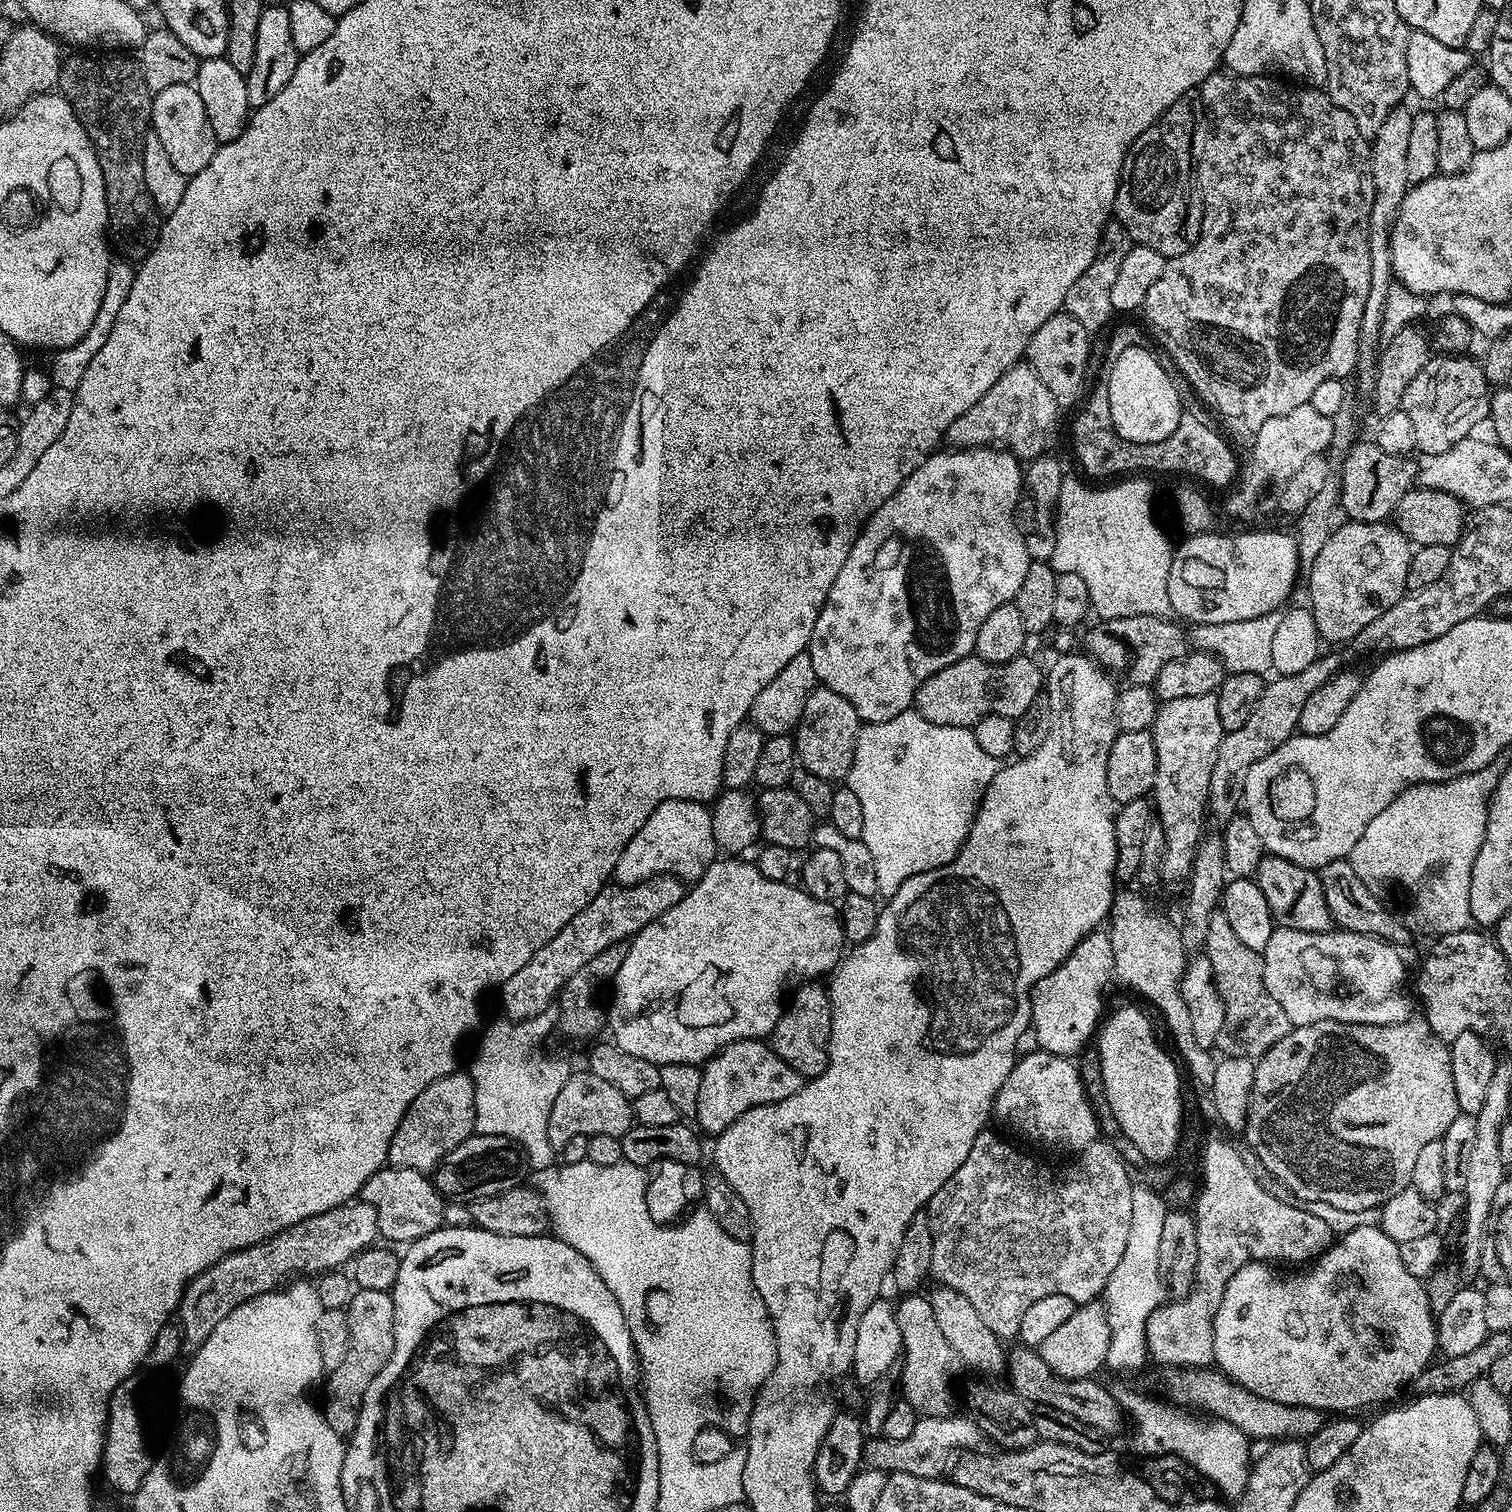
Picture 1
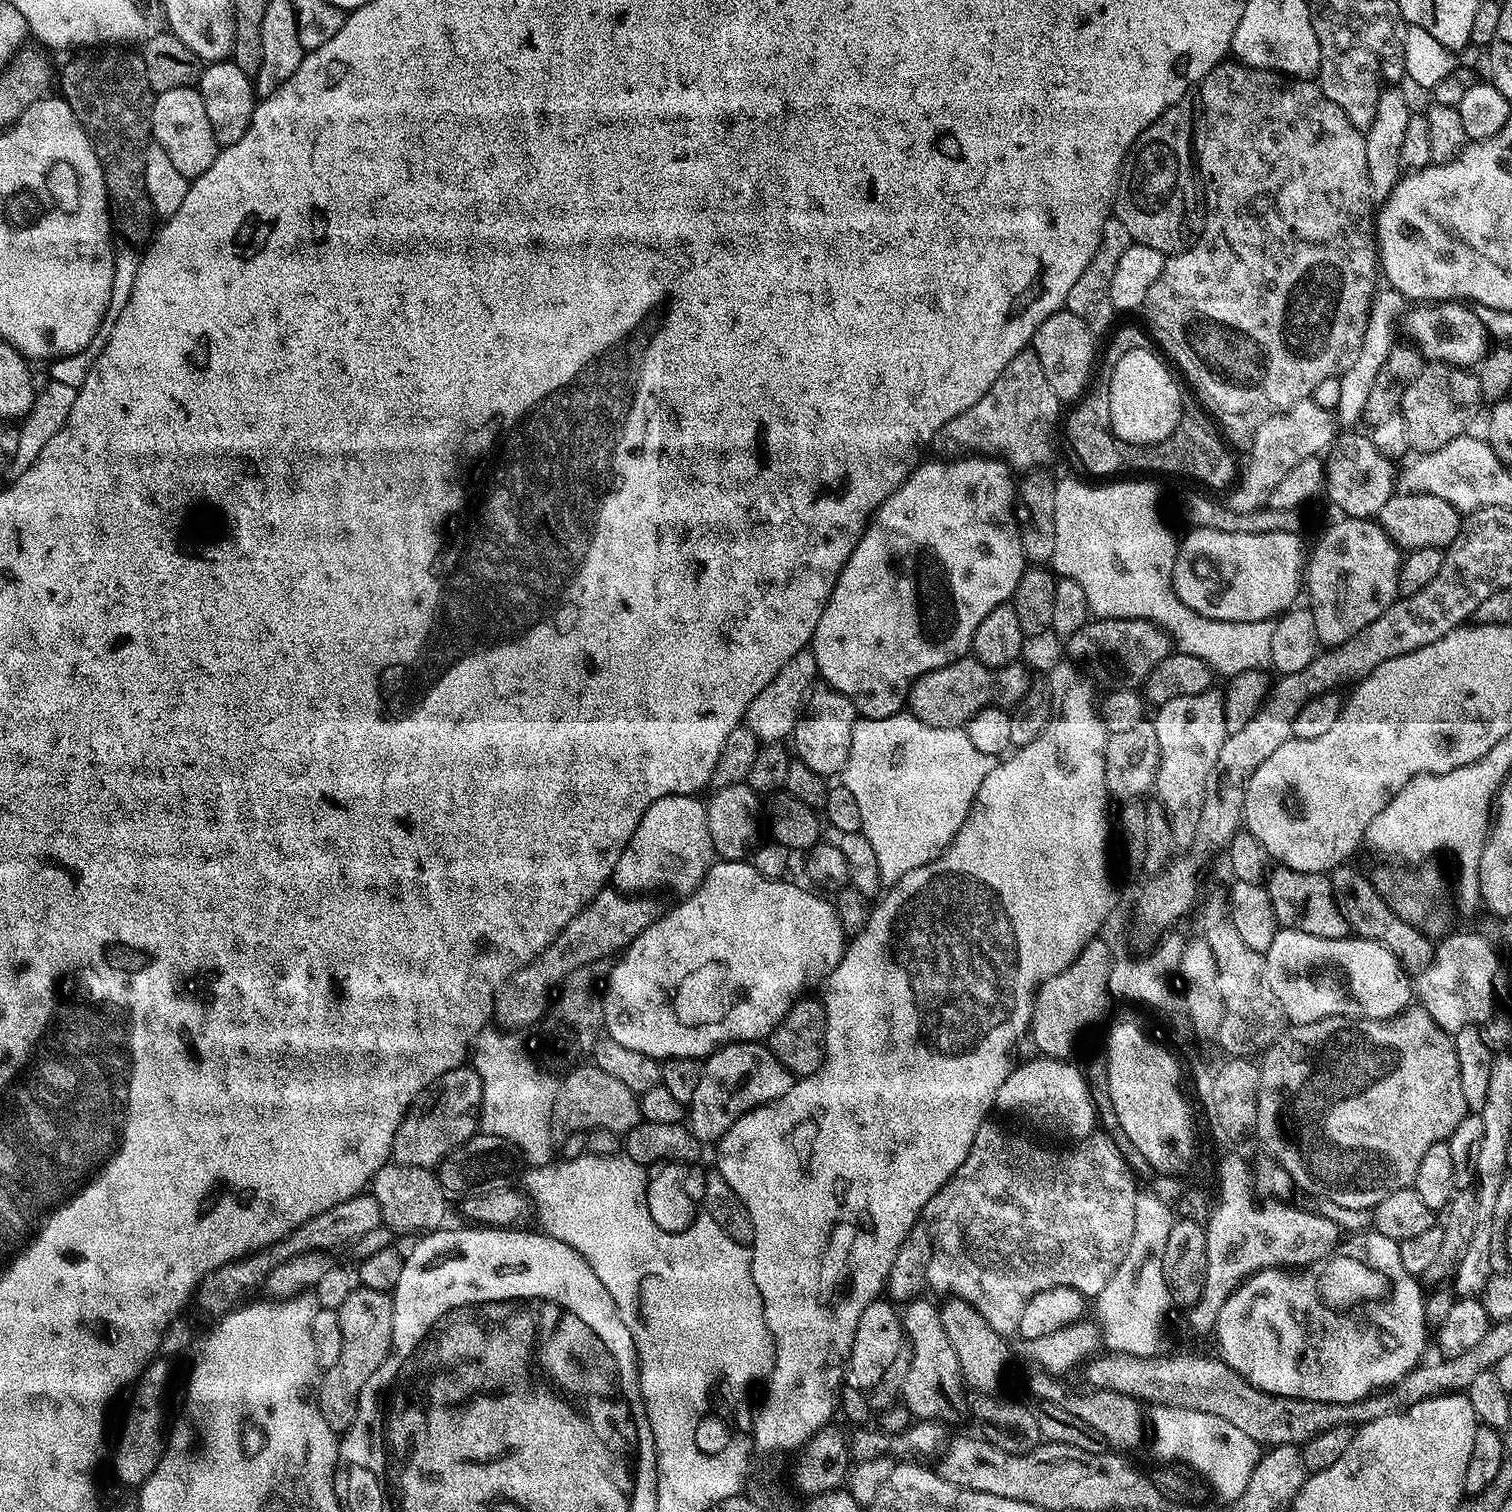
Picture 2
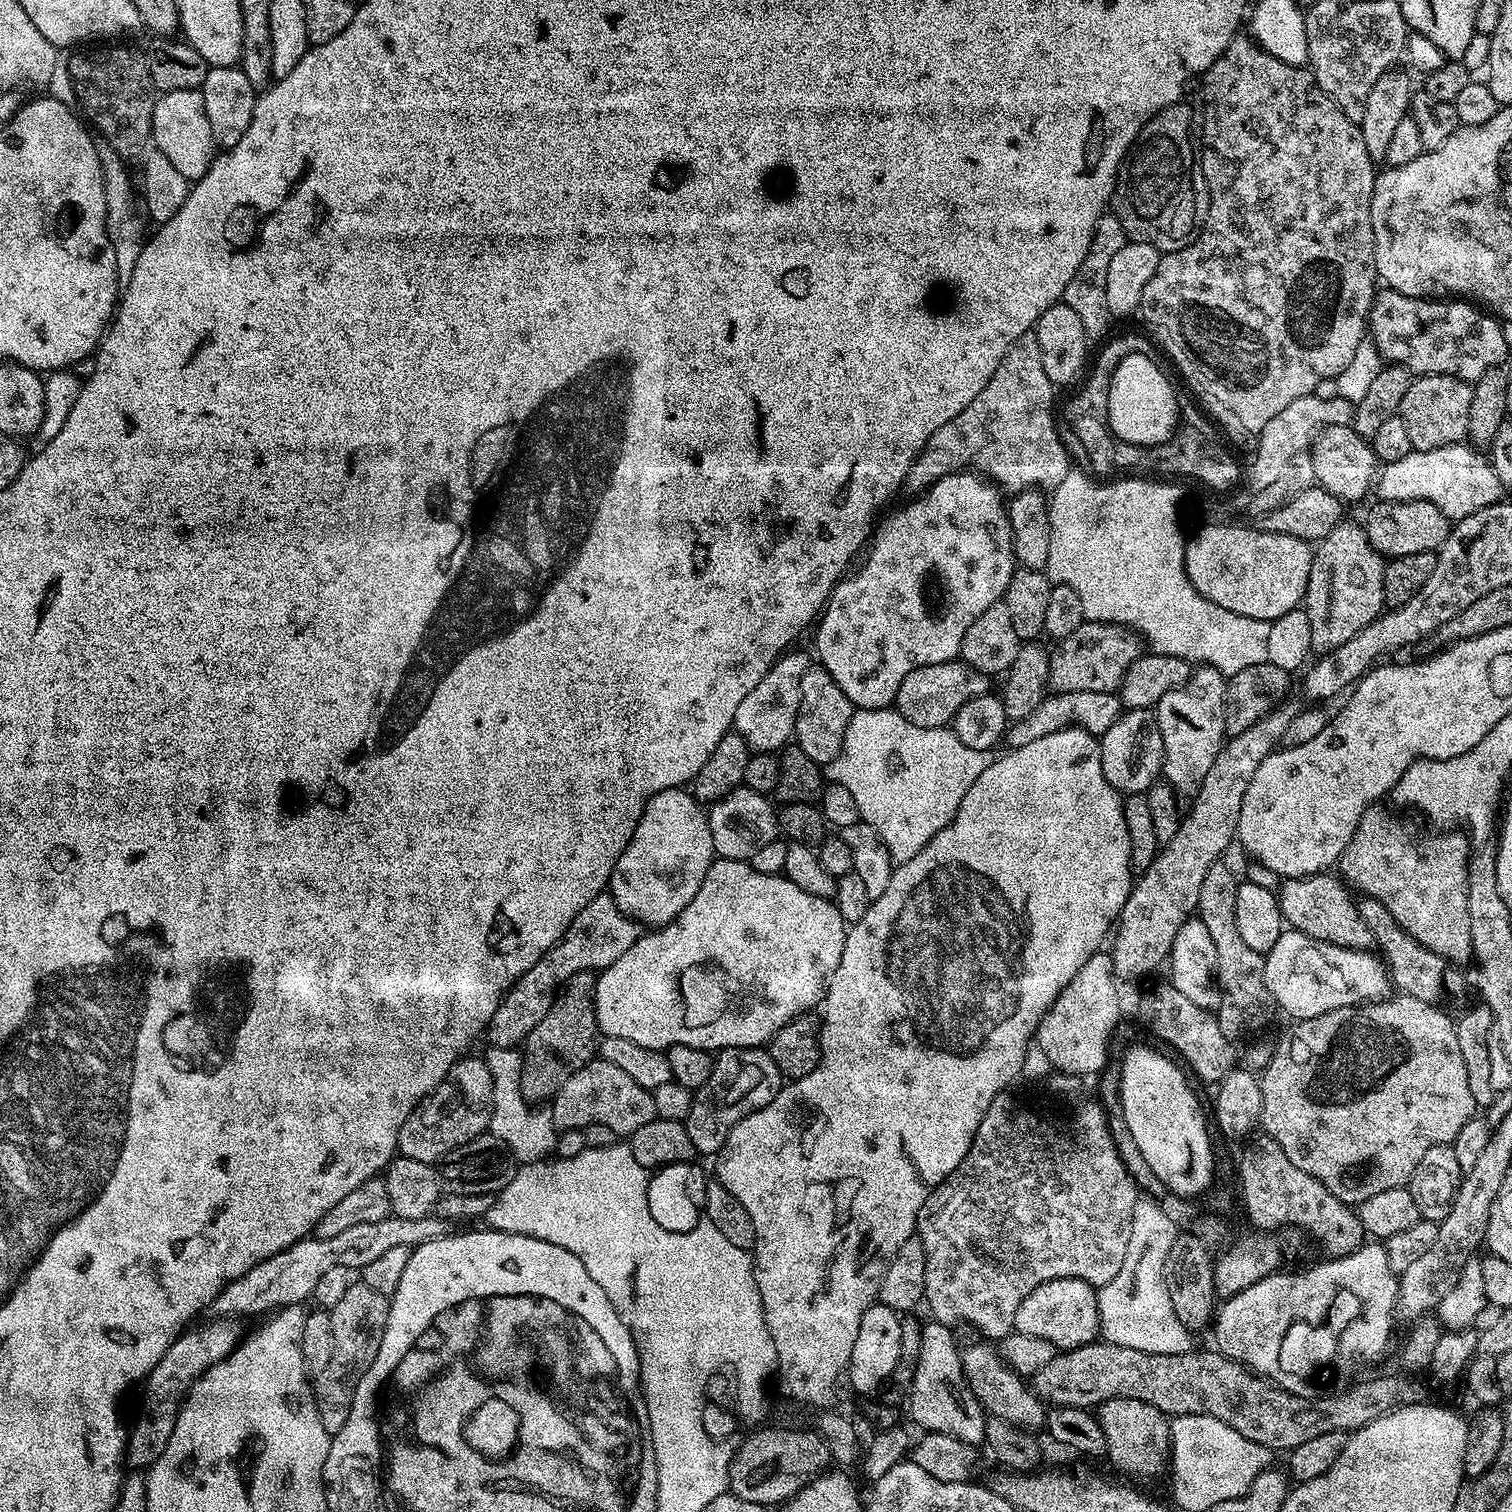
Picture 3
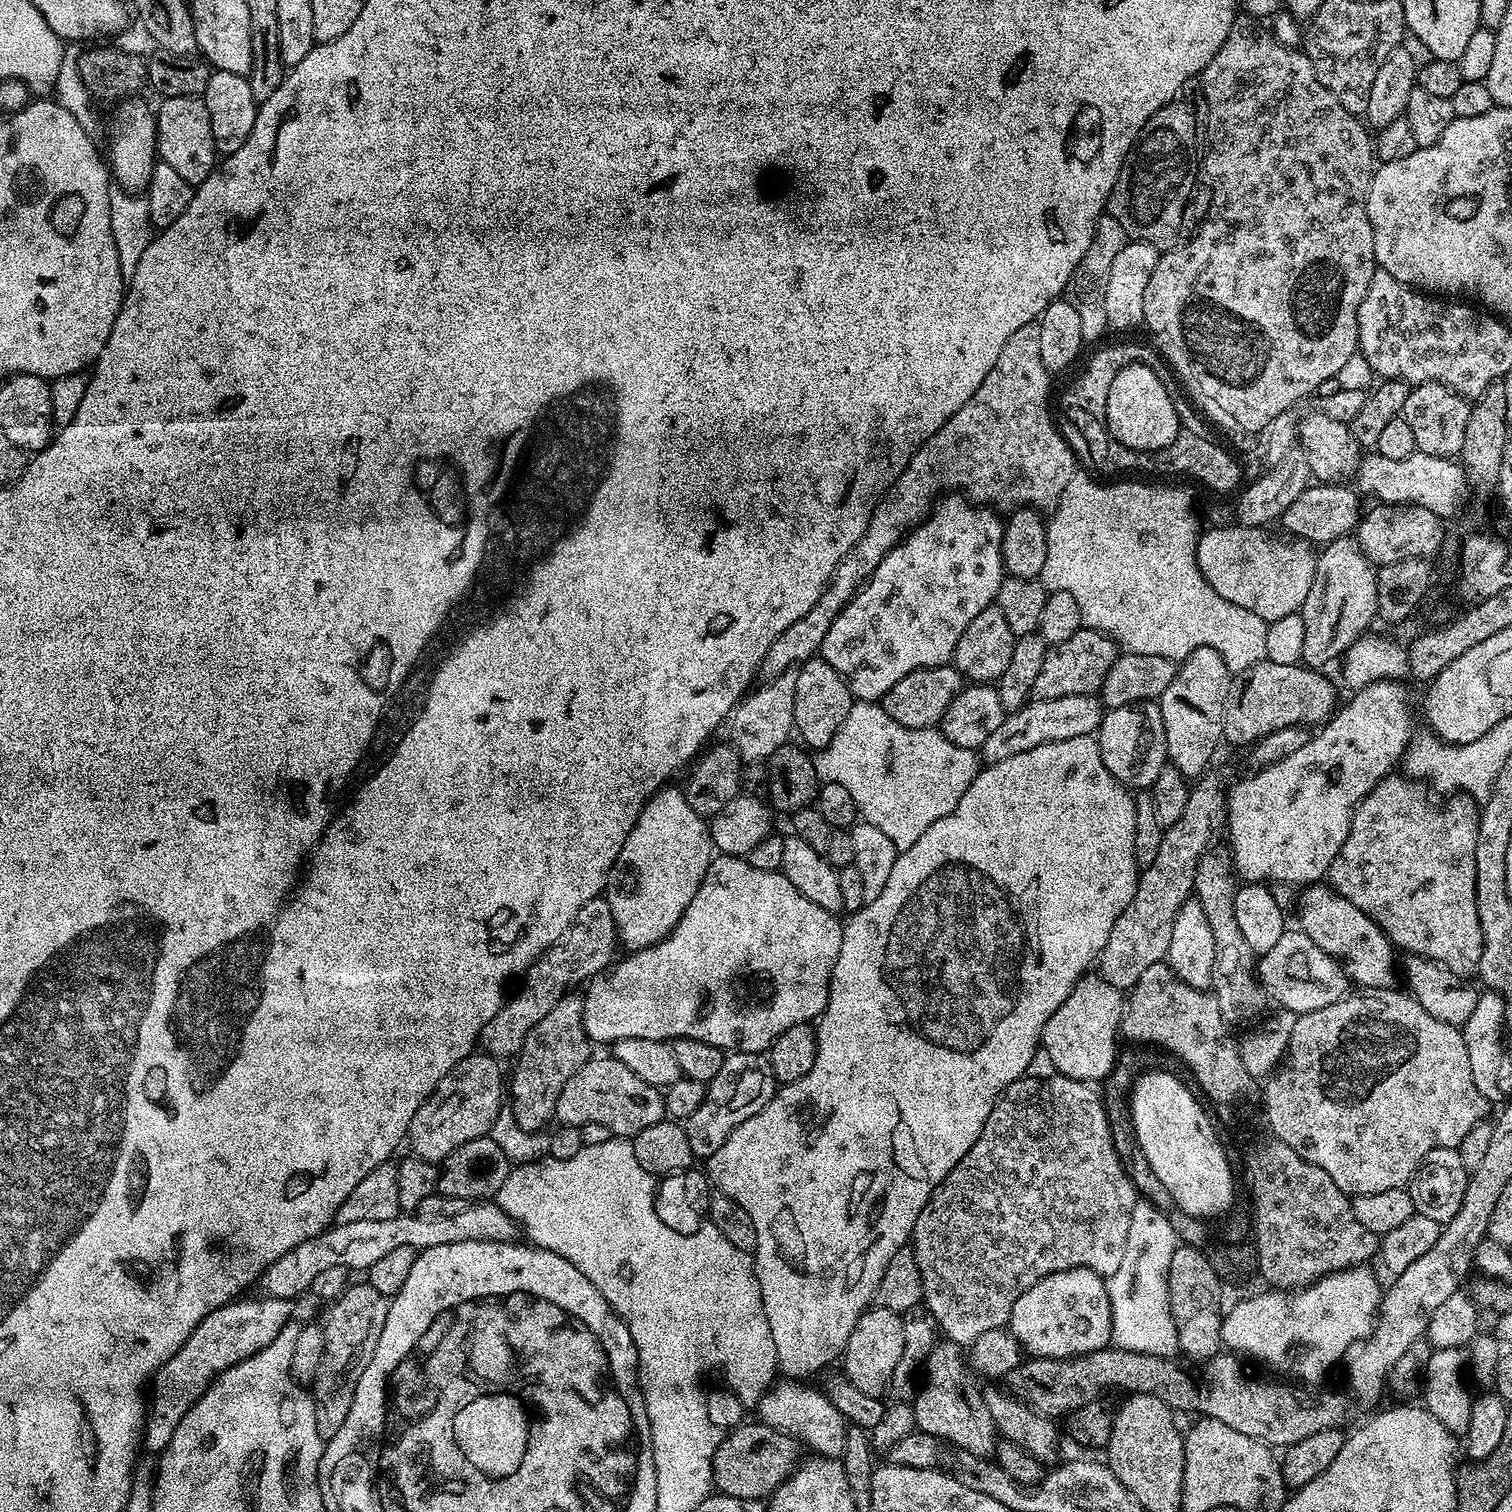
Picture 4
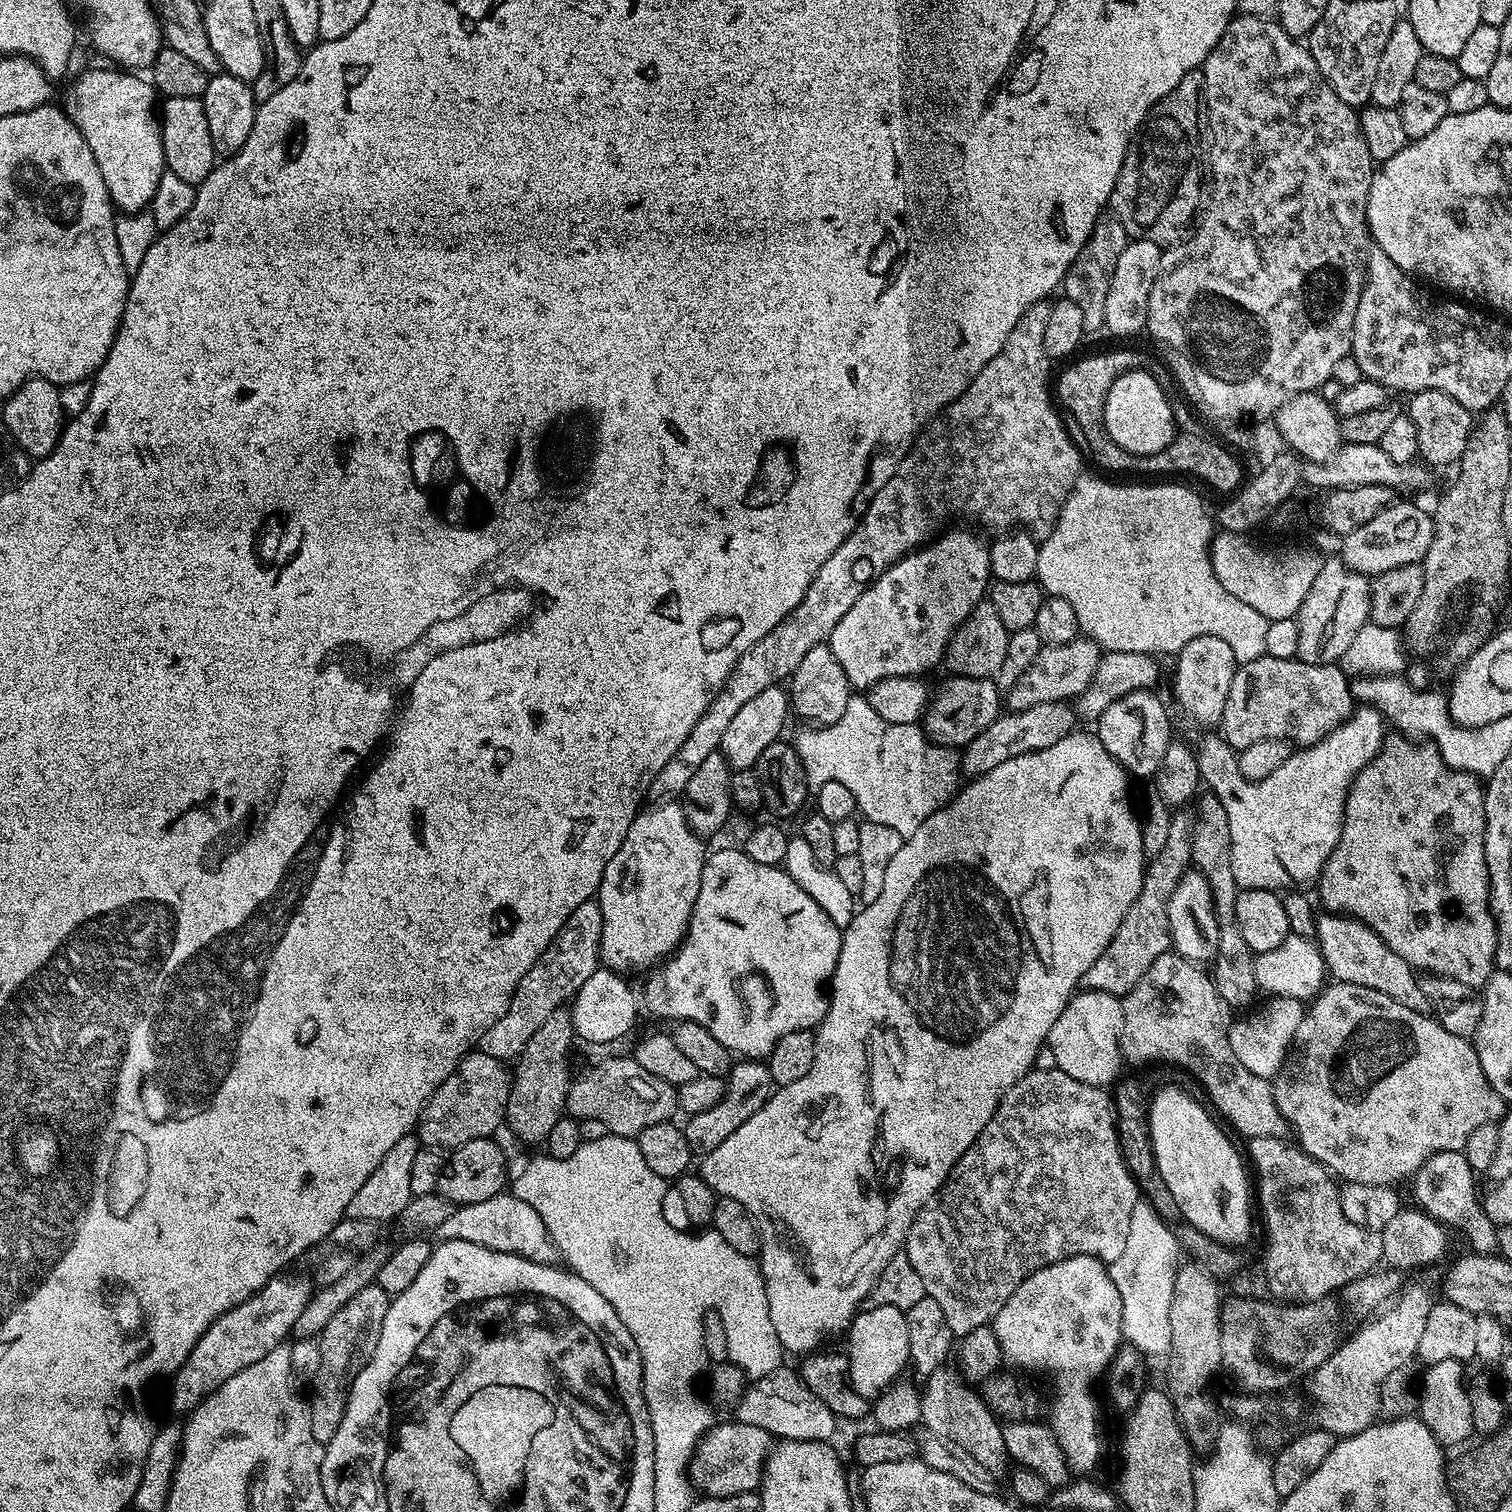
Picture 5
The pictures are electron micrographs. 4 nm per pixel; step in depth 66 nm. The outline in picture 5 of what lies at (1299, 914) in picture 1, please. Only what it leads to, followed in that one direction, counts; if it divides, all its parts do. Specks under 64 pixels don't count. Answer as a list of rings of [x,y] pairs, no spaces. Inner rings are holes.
[[[1325,911],[1323,915],[1315,917],[1314,936],[1318,941],[1320,957],[1324,959],[1327,975],[1333,981],[1378,990],[1402,1002],[1402,1006],[1410,1006],[1410,1010],[1415,1012],[1425,1011],[1429,1007],[1430,1001],[1422,994],[1414,969],[1398,954],[1394,954],[1394,950],[1390,950],[1386,942],[1382,942],[1382,938],[1374,934],[1374,930],[1370,930],[1370,926],[1338,912]]]

